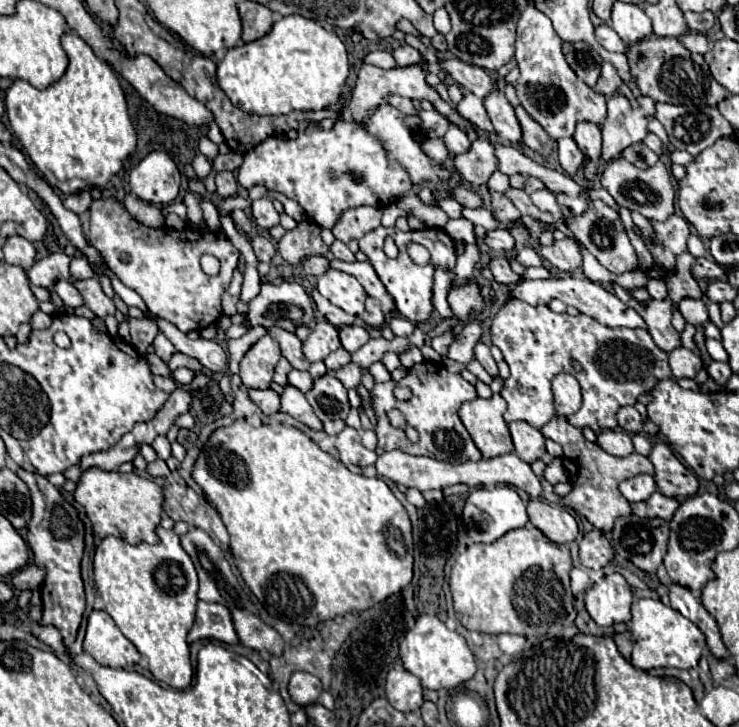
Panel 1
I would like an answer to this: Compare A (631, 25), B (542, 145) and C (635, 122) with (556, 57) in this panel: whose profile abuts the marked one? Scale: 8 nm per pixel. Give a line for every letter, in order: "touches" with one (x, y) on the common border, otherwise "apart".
A: apart
B: touches (537, 122)
C: touches (606, 111)

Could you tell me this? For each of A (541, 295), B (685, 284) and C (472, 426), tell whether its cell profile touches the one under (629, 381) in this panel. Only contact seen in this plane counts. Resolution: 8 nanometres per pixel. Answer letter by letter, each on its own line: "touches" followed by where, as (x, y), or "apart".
A: touches (610, 326)
B: apart
C: touches (505, 409)

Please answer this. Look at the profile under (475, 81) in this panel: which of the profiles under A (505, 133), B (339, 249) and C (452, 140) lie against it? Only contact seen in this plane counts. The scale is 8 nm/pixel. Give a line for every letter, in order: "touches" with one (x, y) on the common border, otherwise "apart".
A: touches (492, 90)
B: apart
C: apart

